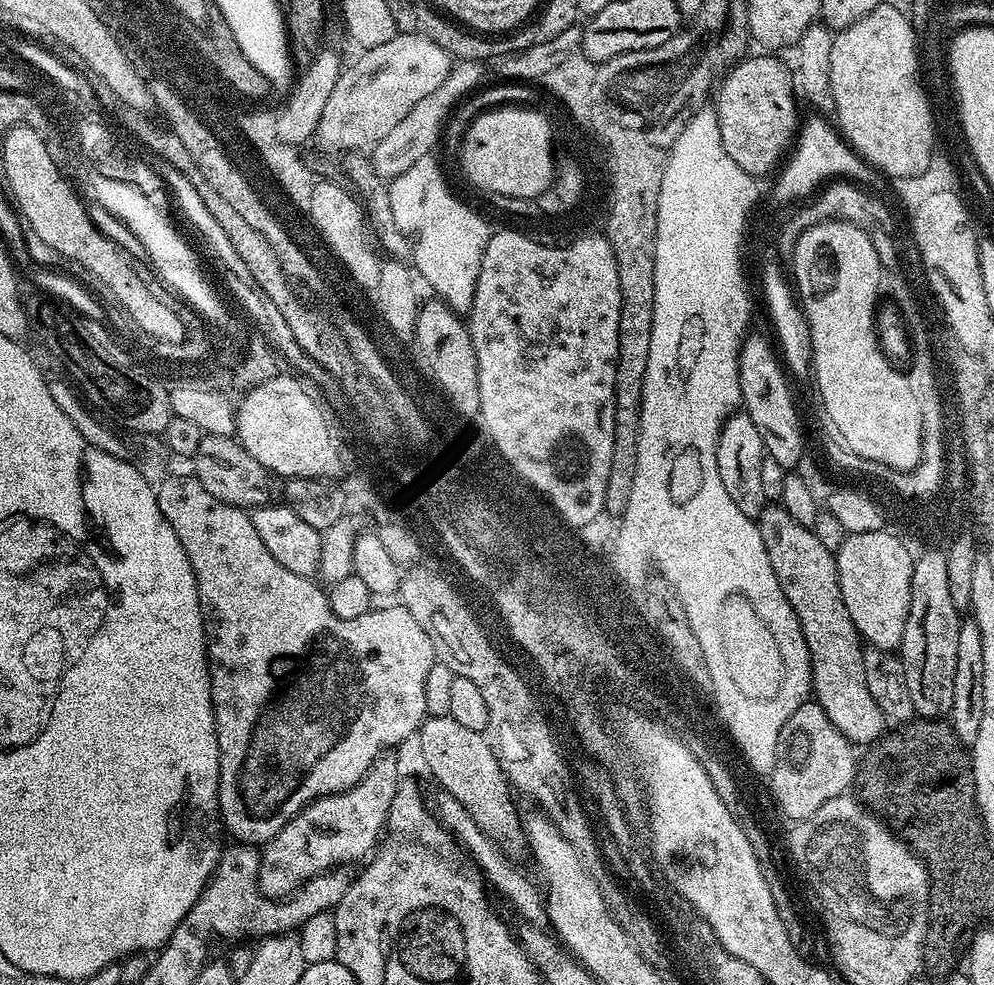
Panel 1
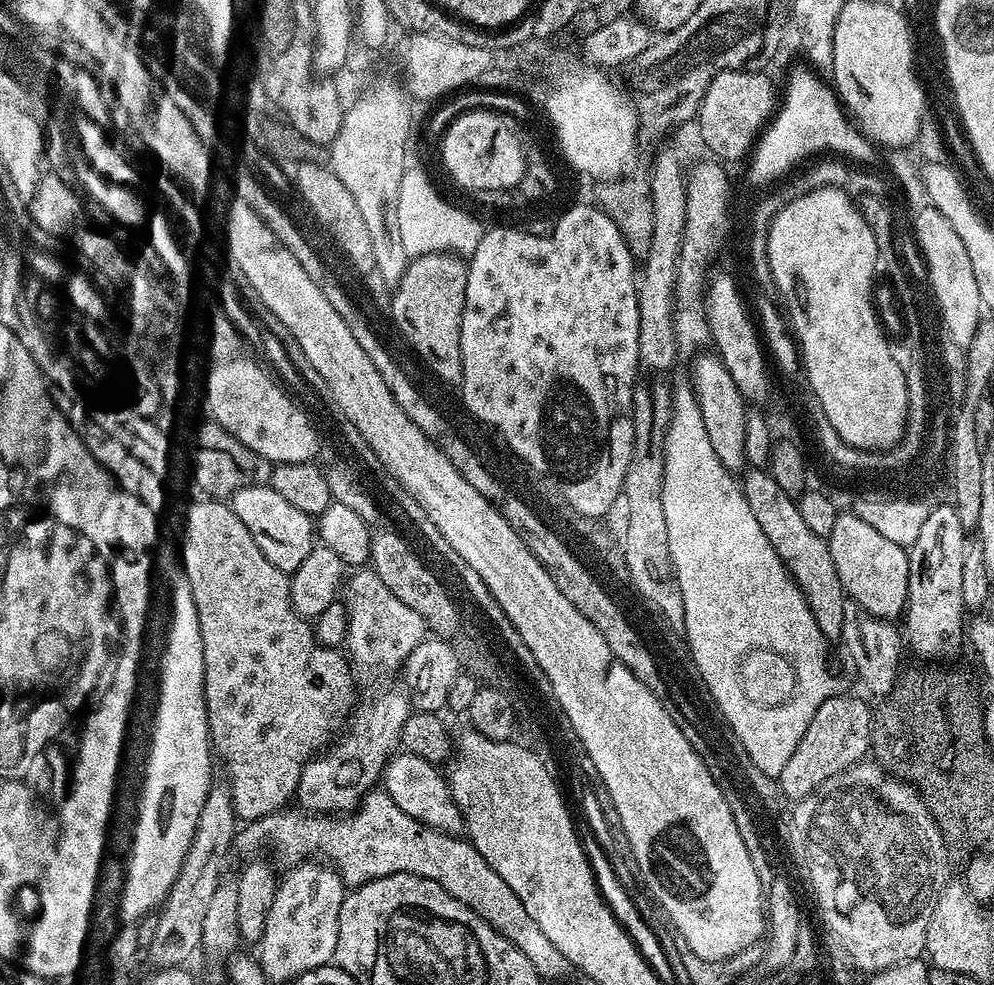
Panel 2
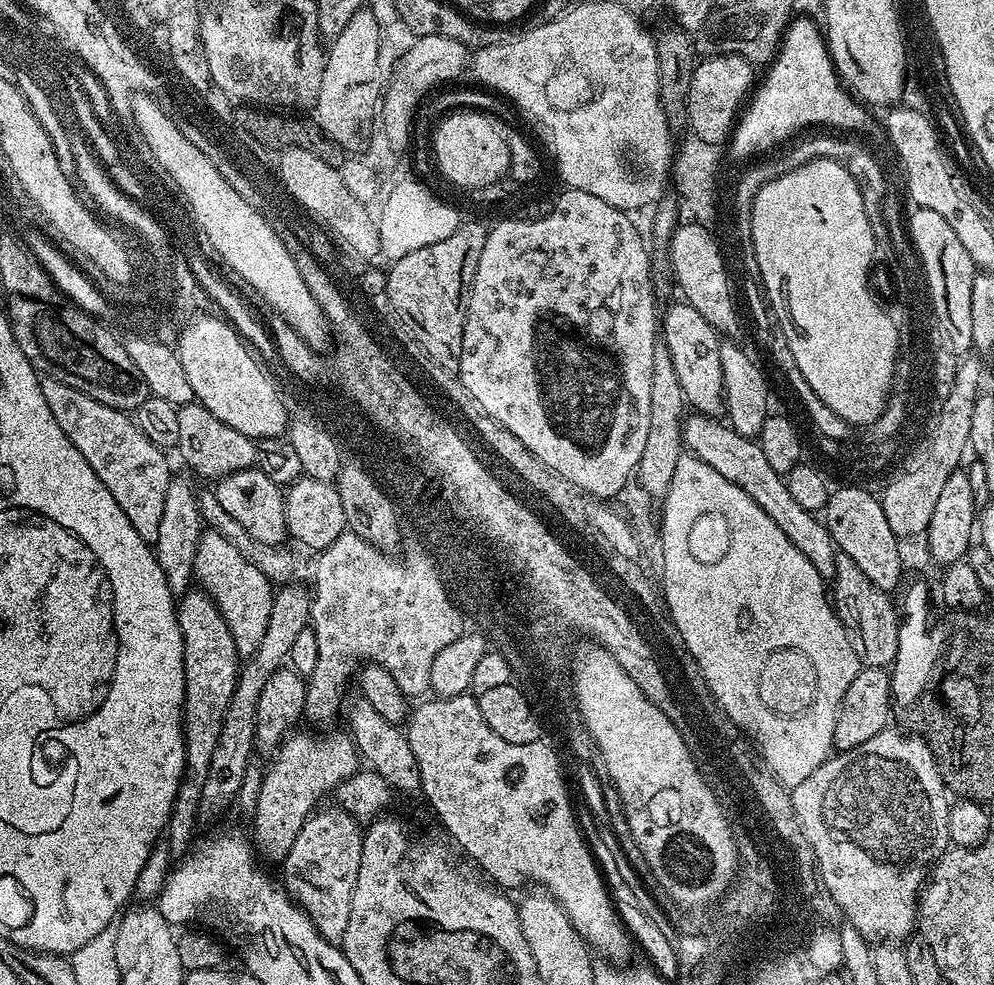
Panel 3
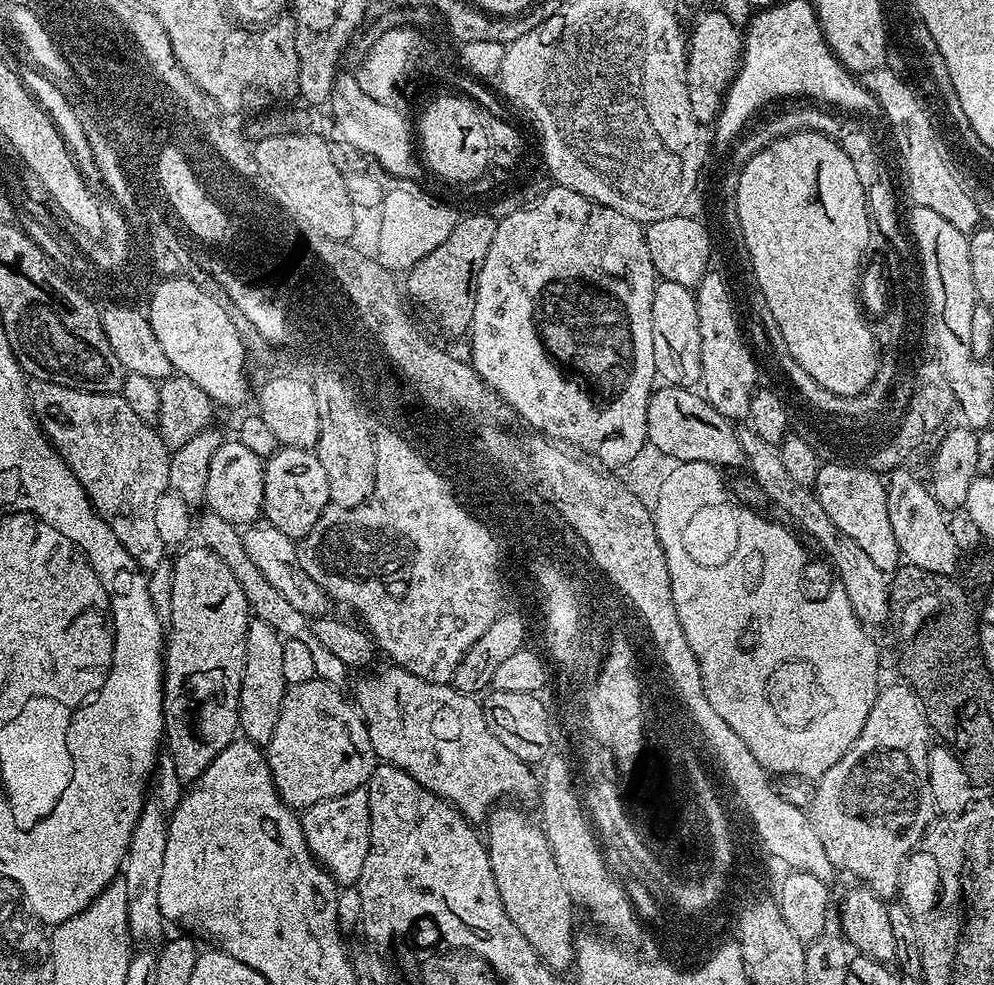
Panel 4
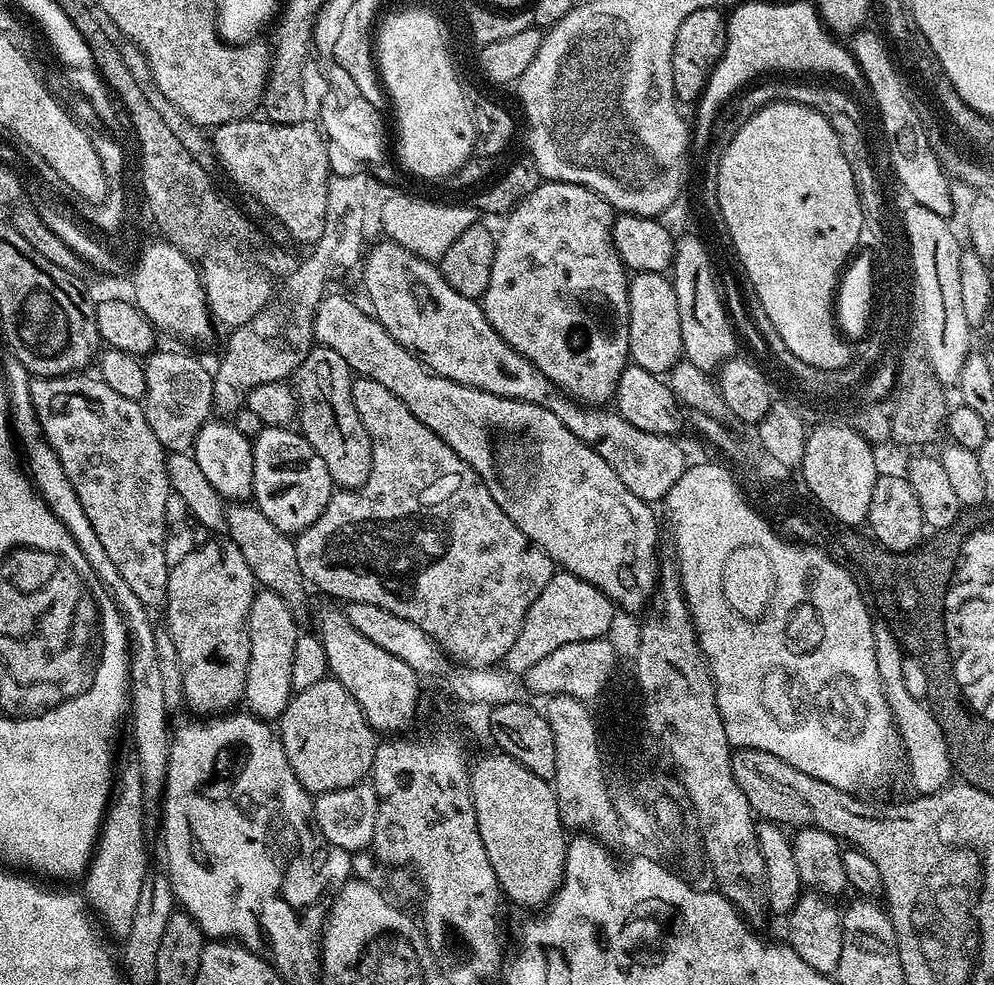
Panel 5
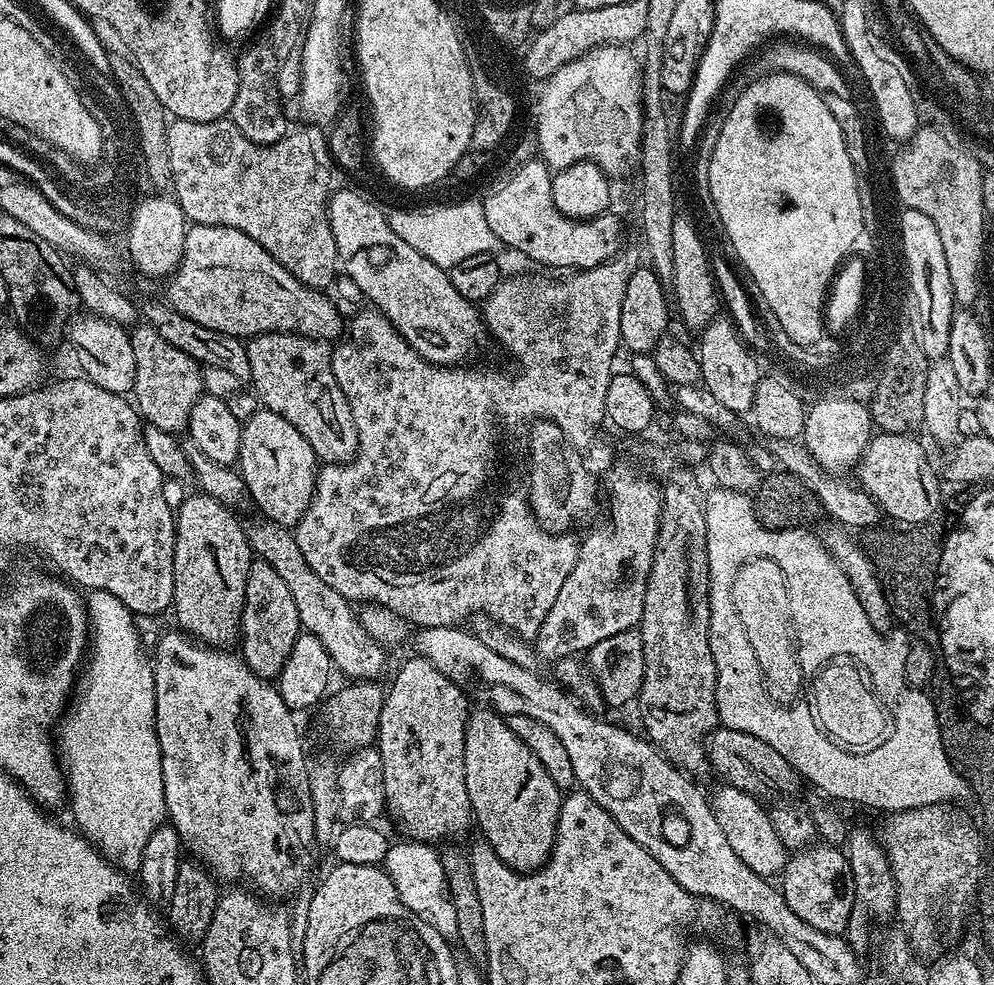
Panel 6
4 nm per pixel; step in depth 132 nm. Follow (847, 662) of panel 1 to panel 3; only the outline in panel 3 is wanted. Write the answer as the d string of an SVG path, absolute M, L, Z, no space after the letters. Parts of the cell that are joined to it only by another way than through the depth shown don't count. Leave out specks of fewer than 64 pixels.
M692 414L683 421L683 447L706 462L710 470L718 470L726 482L734 482L734 486L750 494L750 498L754 498L754 502L758 502L758 506L770 514L774 526L778 526L782 534L786 534L786 538L790 538L790 542L794 542L794 546L798 546L798 550L802 550L802 554L814 562L820 576L835 577L838 549L832 541L830 530L824 525L823 519L798 506L798 501L790 495L787 479L770 470L770 461L763 456L759 443L753 437L738 434L723 419Z

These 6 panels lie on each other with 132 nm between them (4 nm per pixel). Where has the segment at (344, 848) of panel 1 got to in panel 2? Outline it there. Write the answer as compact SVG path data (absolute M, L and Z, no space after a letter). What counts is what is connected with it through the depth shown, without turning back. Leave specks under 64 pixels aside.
M371 567L353 572L342 584L342 603L348 615L346 652L357 681L368 687L368 697L357 703L348 733L304 765L295 799L301 809L317 814L347 814L381 783L384 767L401 747L400 731L414 708L407 687L395 680L396 671L405 667L414 646L426 638L422 614L394 598Z

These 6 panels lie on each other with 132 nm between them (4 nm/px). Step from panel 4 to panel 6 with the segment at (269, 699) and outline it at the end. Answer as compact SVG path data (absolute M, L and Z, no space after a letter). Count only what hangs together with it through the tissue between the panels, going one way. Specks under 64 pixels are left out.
M259 558L253 561L248 572L240 631L240 652L247 665L264 679L279 677L281 668L285 665L285 658L289 656L302 629L297 606L286 587L286 582L269 563Z

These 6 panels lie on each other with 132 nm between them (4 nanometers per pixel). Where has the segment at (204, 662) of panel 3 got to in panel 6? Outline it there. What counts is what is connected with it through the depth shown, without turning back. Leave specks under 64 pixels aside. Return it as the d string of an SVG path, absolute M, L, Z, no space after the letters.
M203 494L188 496L175 509L176 545L174 546L174 613L181 629L193 640L209 646L228 646L241 635L240 619L246 598L248 572L254 561L254 553L248 545L245 525L236 521L237 513L222 502Z

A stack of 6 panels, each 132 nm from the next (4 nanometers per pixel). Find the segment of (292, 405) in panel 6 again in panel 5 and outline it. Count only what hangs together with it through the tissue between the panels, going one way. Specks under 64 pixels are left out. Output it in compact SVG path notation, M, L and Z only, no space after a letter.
M316 346L290 380L296 396L299 431L308 439L310 446L314 446L322 462L326 462L332 483L340 490L361 488L366 478L370 478L372 469L372 440L354 406L353 379L354 373L342 354Z

